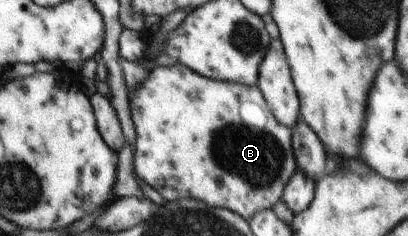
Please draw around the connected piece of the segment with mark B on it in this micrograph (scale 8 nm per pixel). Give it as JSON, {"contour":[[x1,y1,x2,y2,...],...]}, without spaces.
{"contour":[[183,65,170,67,156,66,145,77,143,82,137,85,136,89,127,88,130,102,131,120,135,126,136,148,134,152,134,172,138,174,149,186,152,186,161,194,165,202,176,201,182,198,191,197,203,201,212,207,228,208,240,214,245,220,250,220,259,211,273,208,274,204,282,198,286,182,297,170,298,164,292,147,292,129,281,124,269,108,263,93,258,86,247,86,243,83,221,82,221,80,209,80]]}

